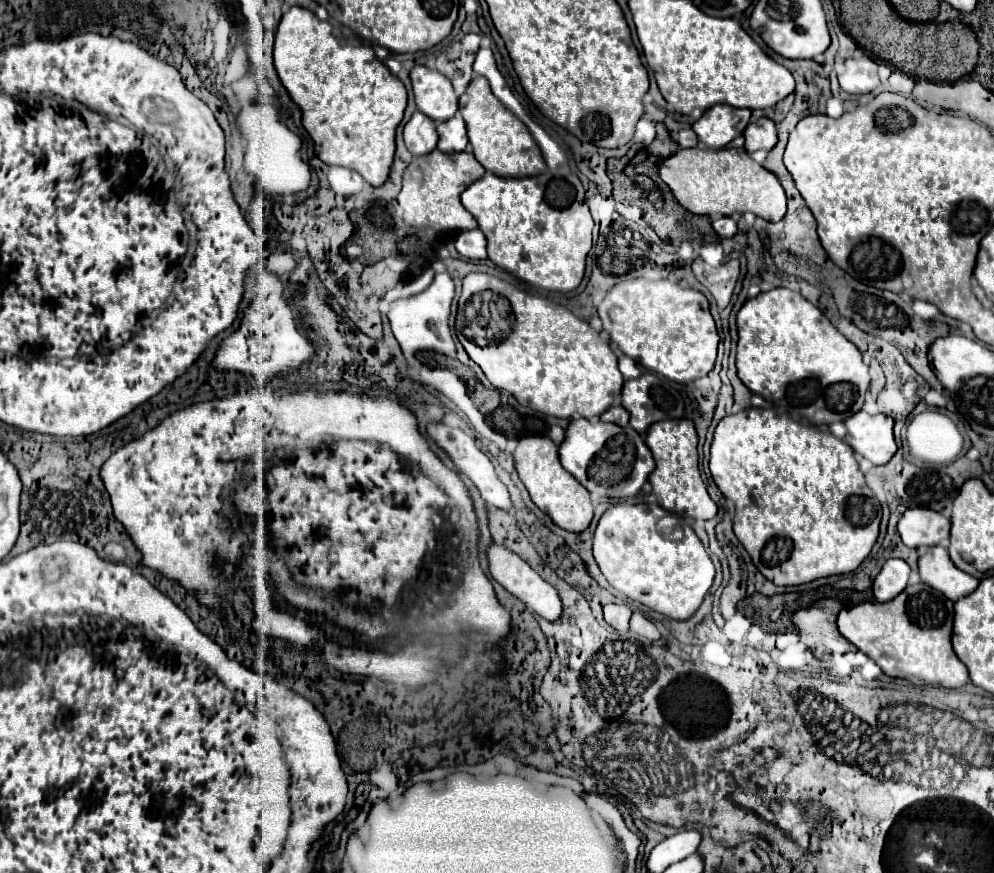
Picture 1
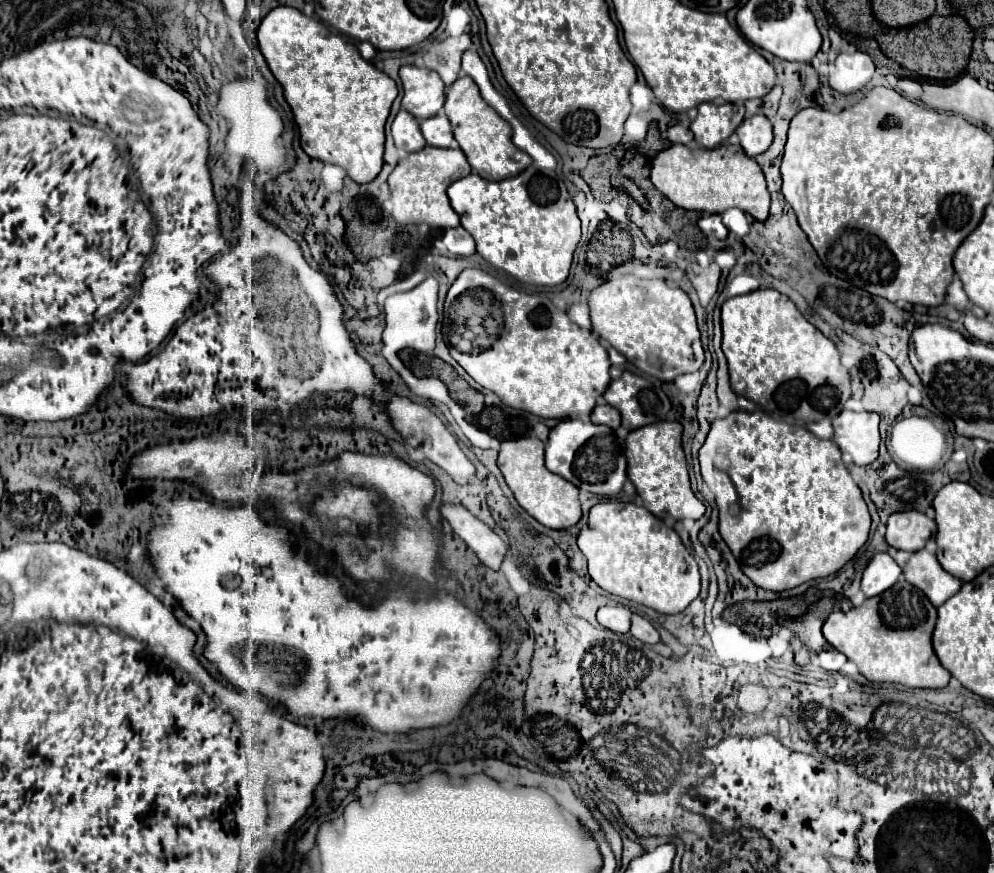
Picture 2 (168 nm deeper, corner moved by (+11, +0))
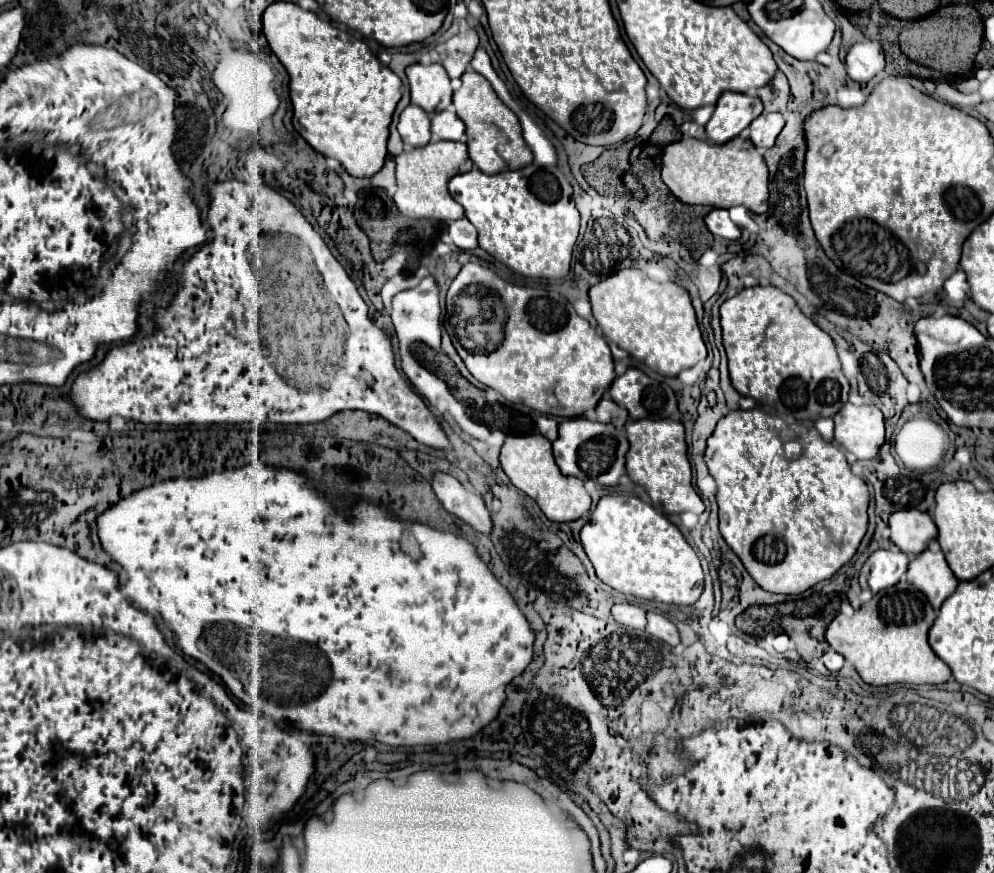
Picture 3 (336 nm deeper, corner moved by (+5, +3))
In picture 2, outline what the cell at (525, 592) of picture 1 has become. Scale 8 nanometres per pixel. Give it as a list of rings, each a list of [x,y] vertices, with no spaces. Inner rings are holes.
[[[443,503],[439,511],[443,519],[449,521],[453,531],[477,553],[481,563],[485,563],[491,569],[501,567],[503,557],[507,553],[507,545],[493,529],[489,529],[481,519],[469,513],[463,505]]]

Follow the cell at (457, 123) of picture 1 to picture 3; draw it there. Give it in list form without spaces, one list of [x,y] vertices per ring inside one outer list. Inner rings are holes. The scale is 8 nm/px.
[[[451,108],[431,116],[433,138],[437,138],[437,140],[461,140],[455,136],[463,136],[463,132],[465,132],[465,124],[459,120],[459,116]]]

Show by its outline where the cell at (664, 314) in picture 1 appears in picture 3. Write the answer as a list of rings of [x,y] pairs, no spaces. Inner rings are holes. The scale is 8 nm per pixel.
[[[619,270],[589,290],[593,316],[603,336],[627,350],[633,358],[663,376],[677,376],[681,370],[705,360],[707,348],[695,318],[689,292],[675,282],[653,282],[641,270]]]

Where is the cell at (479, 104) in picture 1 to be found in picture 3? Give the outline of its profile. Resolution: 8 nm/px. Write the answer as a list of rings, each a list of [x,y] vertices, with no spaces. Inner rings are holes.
[[[467,70],[461,76],[461,88],[453,94],[453,108],[455,114],[465,124],[467,134],[467,148],[471,160],[487,174],[499,174],[505,170],[517,170],[533,162],[529,146],[521,136],[521,126],[517,116],[501,104],[497,94],[493,92],[491,84],[477,72]]]

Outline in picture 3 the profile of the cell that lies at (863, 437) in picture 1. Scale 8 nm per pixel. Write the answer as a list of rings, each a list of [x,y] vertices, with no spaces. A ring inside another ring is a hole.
[[[845,404],[835,420],[835,442],[853,452],[859,460],[871,460],[877,456],[885,442],[883,416],[873,406]]]

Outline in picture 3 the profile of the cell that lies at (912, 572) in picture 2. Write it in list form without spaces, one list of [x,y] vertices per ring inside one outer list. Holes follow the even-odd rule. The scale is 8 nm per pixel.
[[[925,550],[925,552],[917,554],[909,562],[907,580],[915,588],[919,588],[921,592],[925,592],[925,596],[929,598],[929,602],[933,604],[935,610],[939,610],[939,606],[943,604],[943,600],[959,584],[957,578],[955,578],[955,574],[947,566],[943,552],[931,552],[931,550]]]

